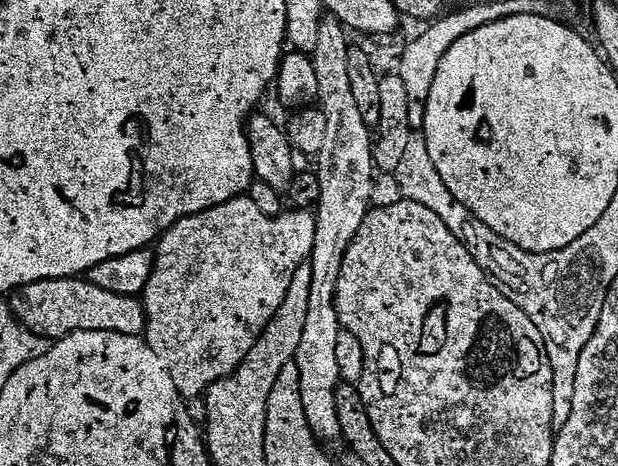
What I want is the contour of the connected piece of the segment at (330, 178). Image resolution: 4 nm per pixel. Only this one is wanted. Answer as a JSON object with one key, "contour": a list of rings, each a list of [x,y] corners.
{"contour":[[[326,16],[320,24],[320,37],[312,57],[316,68],[316,81],[320,87],[317,105],[322,110],[328,129],[325,130],[324,148],[316,157],[316,173],[320,180],[320,200],[316,207],[316,244],[312,248],[308,264],[312,268],[312,288],[308,292],[308,317],[304,323],[304,336],[300,336],[300,348],[293,362],[300,368],[300,400],[304,403],[304,416],[308,416],[308,424],[312,432],[323,443],[331,444],[342,438],[339,413],[336,412],[336,394],[343,380],[340,368],[336,364],[336,336],[342,325],[336,312],[336,284],[340,284],[340,268],[344,268],[344,256],[348,256],[348,248],[356,240],[356,232],[366,223],[366,215],[372,209],[370,201],[374,198],[374,138],[372,128],[364,124],[364,116],[356,104],[352,93],[352,79],[348,77],[348,56],[352,43],[348,39],[348,31],[339,18]]]}

